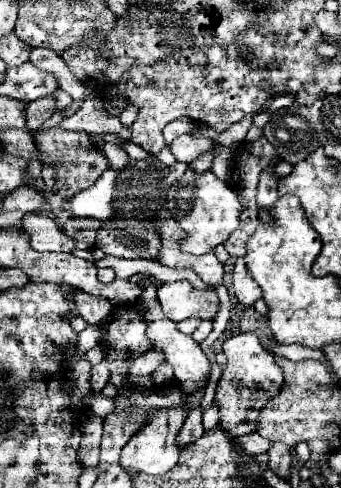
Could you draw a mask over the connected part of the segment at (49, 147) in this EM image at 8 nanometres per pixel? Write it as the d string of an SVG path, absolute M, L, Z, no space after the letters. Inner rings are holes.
M53 127L53 129L45 131L45 133L33 133L33 135L35 135L35 145L37 145L37 149L41 151L41 161L43 161L43 171L41 171L41 175L43 175L43 181L45 181L45 199L47 209L50 210L57 225L61 227L61 230L63 231L63 225L69 218L95 219L73 216L64 208L63 204L67 199L71 199L71 197L75 197L77 193L81 193L83 189L91 187L91 185L101 177L101 173L103 173L105 169L109 169L109 161L103 157L103 153L99 150L91 148L91 143L87 143L87 133L63 131L63 129L59 129L59 127ZM53 163L61 163L61 165L59 165L57 169L53 169L53 167L51 167Z

